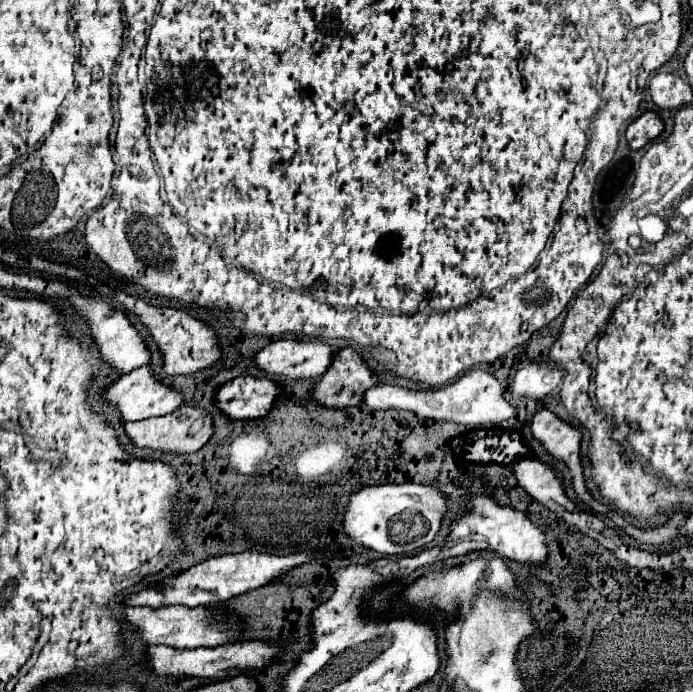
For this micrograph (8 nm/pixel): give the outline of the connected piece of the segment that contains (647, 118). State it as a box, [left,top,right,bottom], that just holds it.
[625,110,663,150]

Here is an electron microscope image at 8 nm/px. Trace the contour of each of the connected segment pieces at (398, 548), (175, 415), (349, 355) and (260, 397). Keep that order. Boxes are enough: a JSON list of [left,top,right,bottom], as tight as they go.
[[343,484,445,554],[125,406,211,454],[313,348,377,408],[213,378,281,420]]

